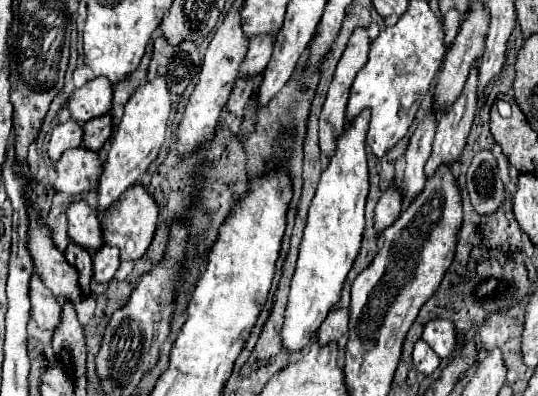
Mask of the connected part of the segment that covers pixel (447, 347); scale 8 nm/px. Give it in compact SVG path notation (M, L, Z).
M434 319L434 321L430 321L430 323L424 327L422 339L434 349L434 353L436 353L440 359L446 359L446 357L450 357L450 355L454 353L454 349L456 349L458 333L456 333L454 323L446 321L446 319Z

